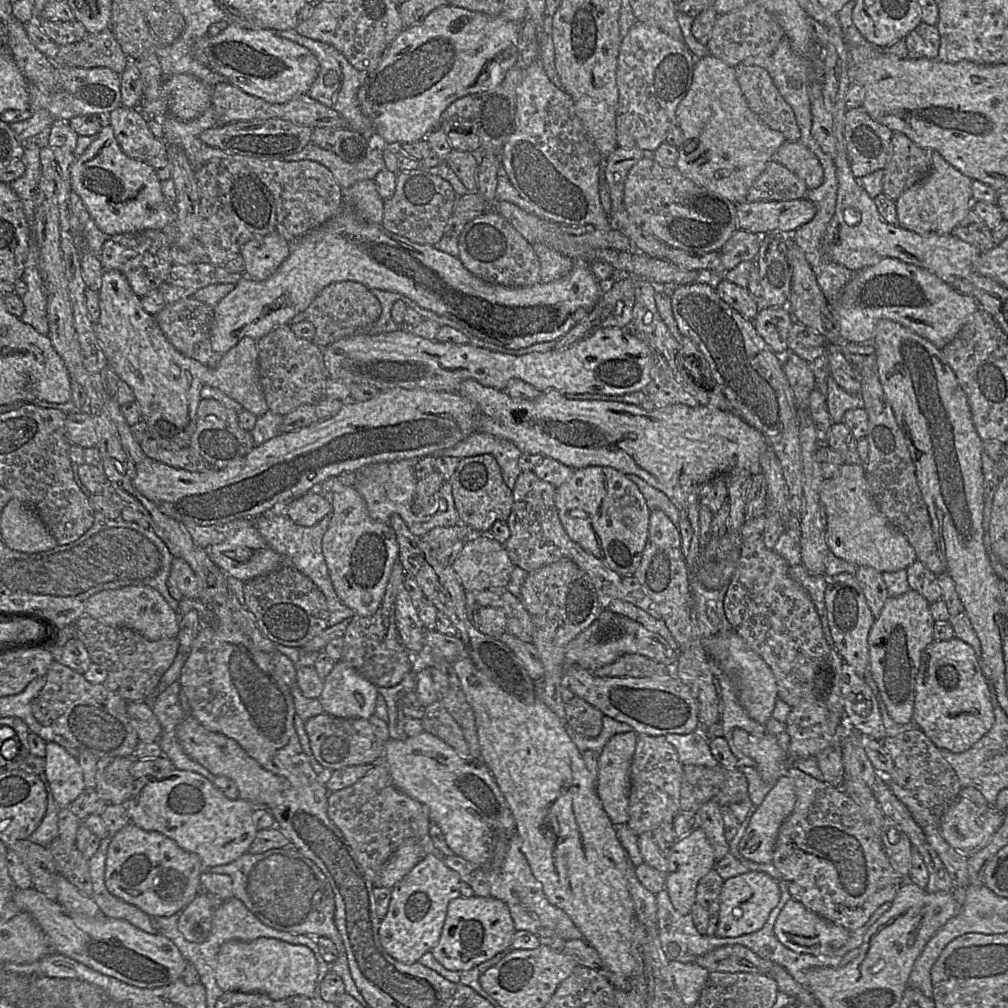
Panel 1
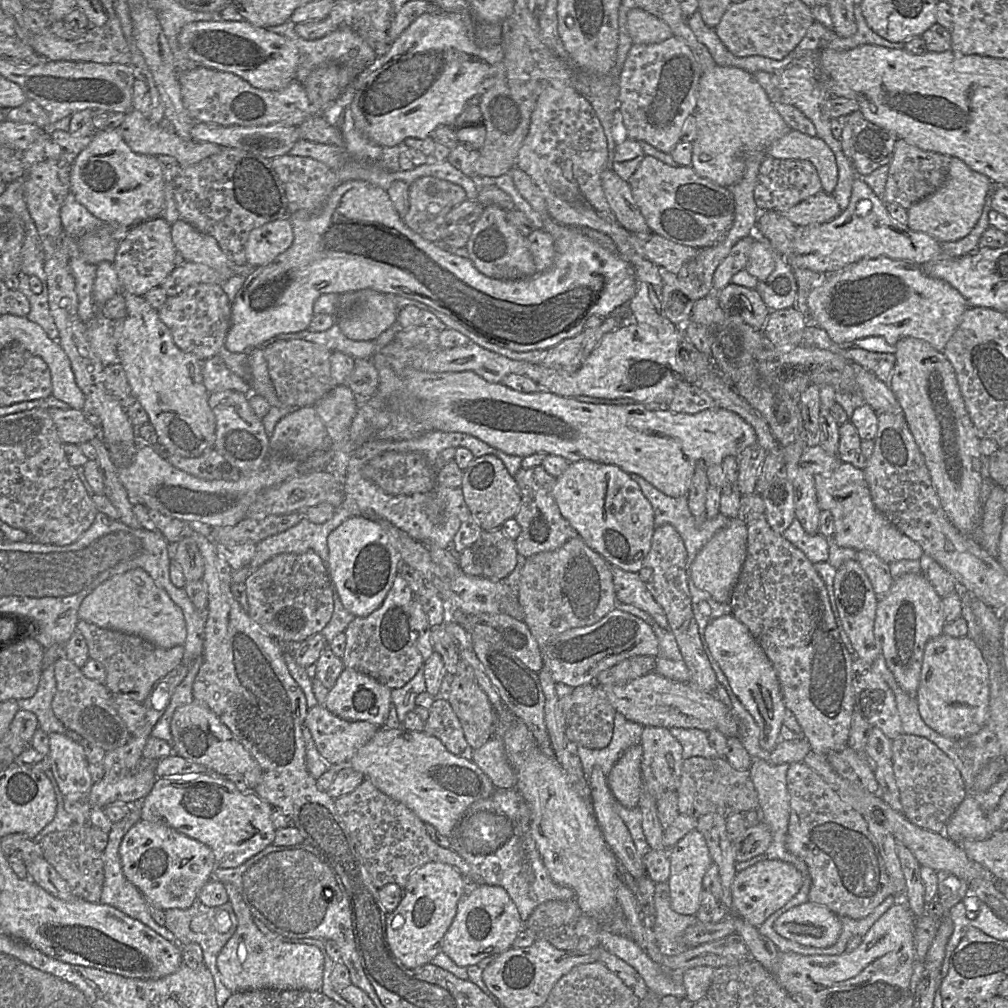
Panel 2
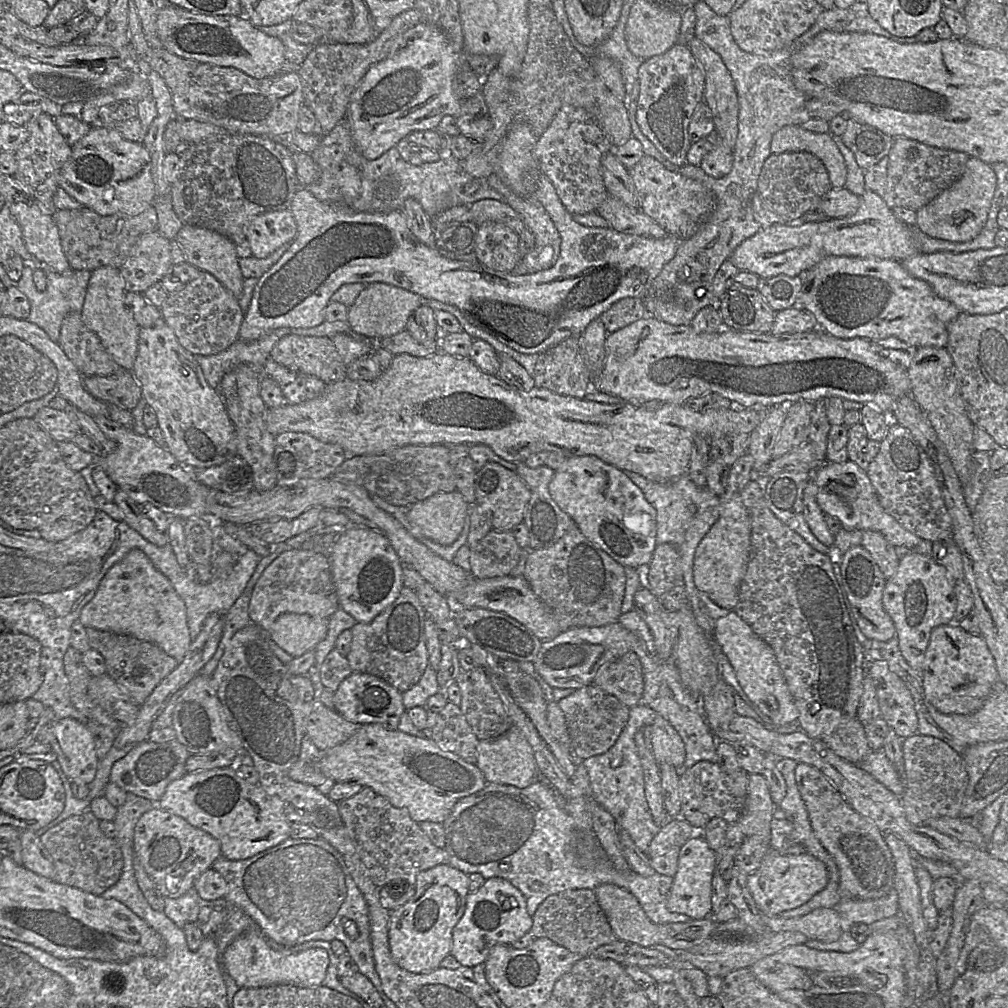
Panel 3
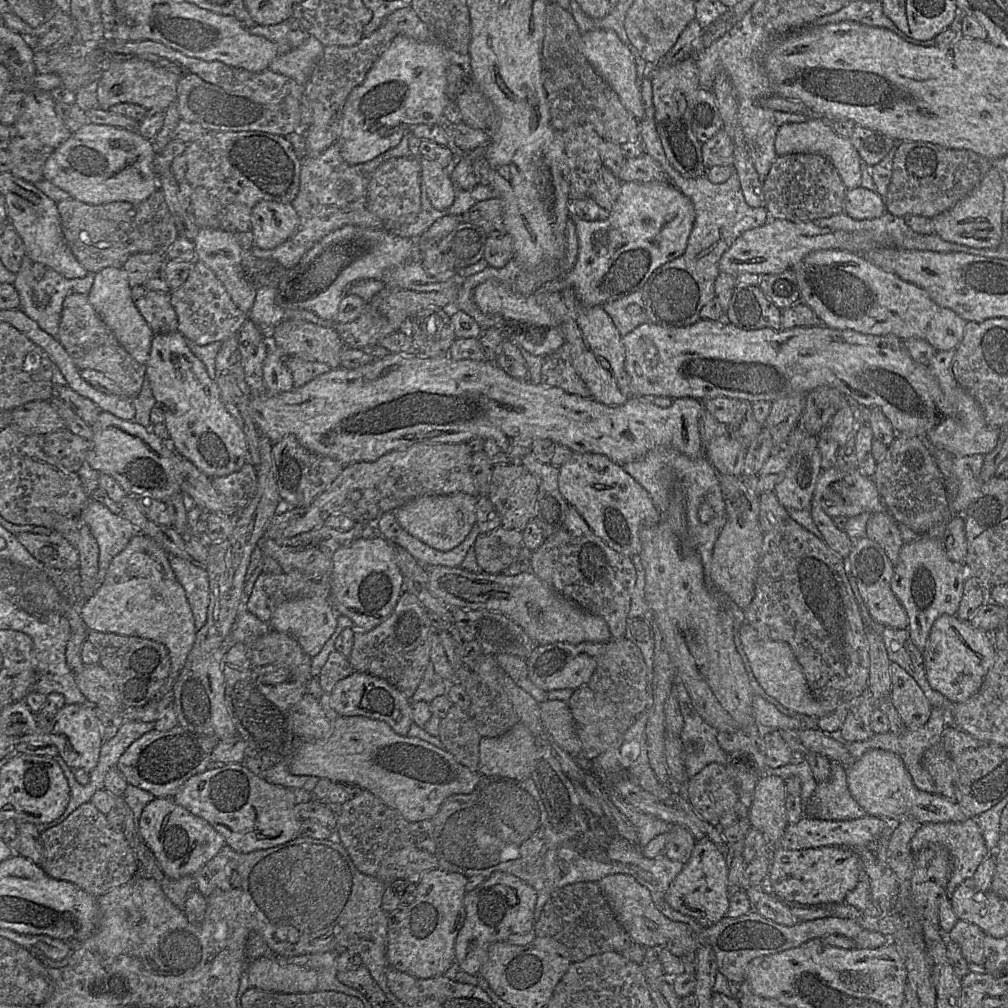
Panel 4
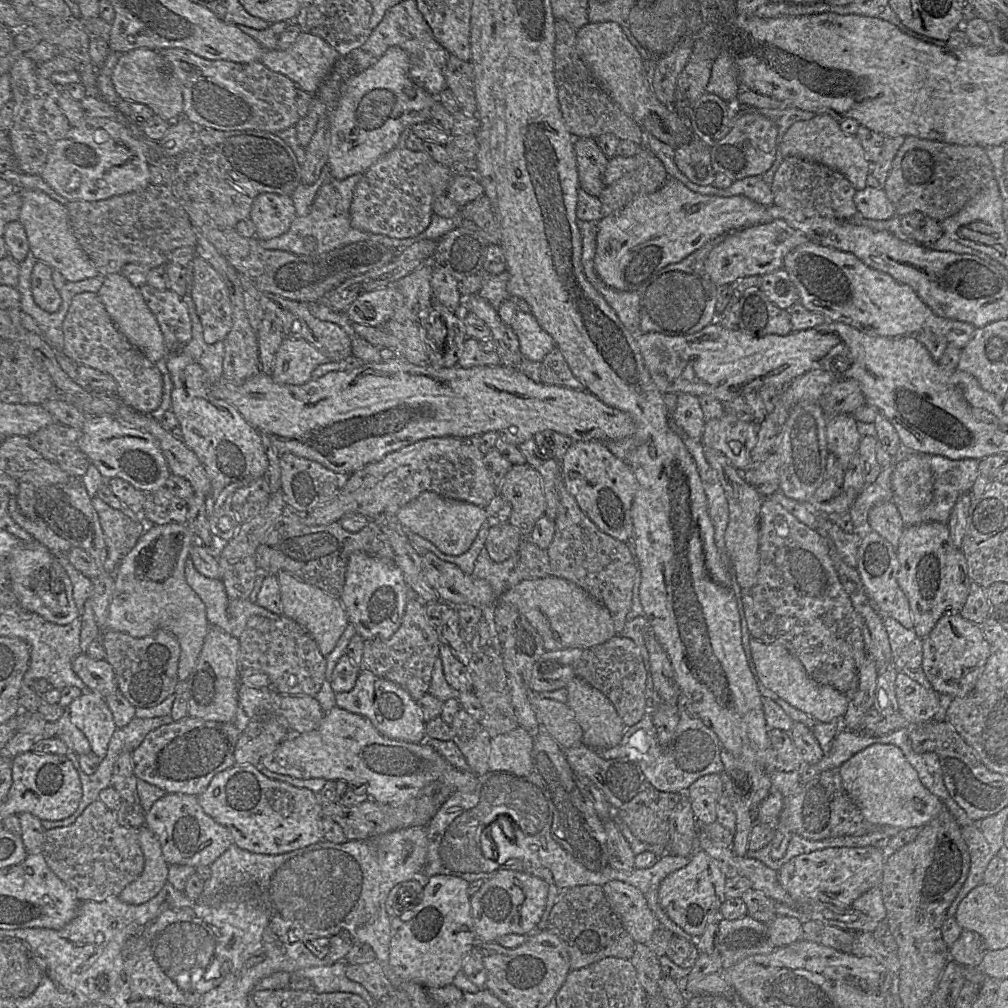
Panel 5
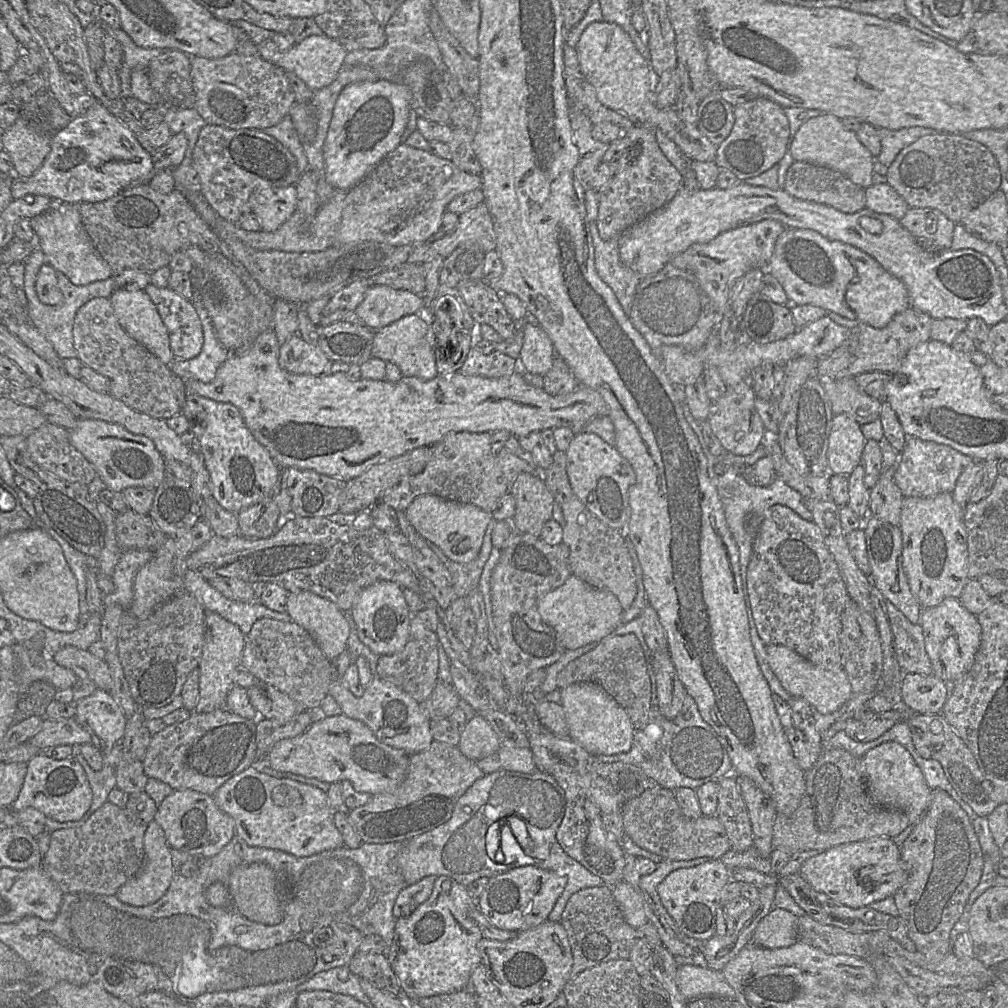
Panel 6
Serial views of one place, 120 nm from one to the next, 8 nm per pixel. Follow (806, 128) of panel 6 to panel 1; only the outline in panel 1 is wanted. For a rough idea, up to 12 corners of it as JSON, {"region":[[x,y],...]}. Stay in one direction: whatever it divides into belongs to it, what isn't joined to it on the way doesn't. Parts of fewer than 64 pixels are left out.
{"region":[[785,140],[772,160],[808,189],[823,182],[818,158],[800,140]]}

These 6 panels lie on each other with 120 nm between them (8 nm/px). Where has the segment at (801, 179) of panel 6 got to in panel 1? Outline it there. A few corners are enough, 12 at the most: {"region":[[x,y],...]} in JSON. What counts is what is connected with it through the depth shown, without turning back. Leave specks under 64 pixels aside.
{"region":[[773,160],[746,201],[805,198],[806,184]]}

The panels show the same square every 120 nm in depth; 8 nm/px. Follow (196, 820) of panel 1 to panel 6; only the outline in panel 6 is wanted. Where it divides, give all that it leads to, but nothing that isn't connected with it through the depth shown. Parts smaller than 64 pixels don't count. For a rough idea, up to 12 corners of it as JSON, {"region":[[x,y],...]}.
{"region":[[253,765],[213,795],[249,846],[344,847],[321,789]]}

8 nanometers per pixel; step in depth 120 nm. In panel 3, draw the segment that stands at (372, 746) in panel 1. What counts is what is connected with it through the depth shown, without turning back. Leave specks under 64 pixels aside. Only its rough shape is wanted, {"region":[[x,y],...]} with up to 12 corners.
{"region":[[314,699],[306,733],[325,752],[349,739],[360,724]]}

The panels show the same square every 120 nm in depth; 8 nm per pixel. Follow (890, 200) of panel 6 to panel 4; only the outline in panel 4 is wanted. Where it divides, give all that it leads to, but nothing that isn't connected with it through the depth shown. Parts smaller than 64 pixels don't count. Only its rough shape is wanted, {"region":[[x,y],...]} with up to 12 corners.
{"region":[[864,187],[847,189],[843,213],[856,219],[879,218],[884,199]]}

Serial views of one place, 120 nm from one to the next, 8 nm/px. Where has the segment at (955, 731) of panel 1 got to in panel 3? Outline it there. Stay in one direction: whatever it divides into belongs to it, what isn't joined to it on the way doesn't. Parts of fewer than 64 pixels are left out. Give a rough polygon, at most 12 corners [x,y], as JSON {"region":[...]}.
{"region":[[935,627],[925,697],[943,714],[977,712],[998,681],[981,635]]}

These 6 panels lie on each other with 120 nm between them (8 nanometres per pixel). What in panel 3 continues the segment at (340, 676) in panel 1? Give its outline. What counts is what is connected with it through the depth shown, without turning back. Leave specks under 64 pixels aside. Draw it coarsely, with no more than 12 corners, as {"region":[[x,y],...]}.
{"region":[[361,672],[334,693],[334,710],[355,724],[398,730],[402,693]]}

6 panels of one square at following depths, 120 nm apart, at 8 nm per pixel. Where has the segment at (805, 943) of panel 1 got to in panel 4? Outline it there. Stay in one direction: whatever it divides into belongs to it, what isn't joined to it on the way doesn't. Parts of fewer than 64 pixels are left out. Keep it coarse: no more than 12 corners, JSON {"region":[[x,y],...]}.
{"region":[[768,889],[752,893],[752,910],[777,924],[798,922]]}

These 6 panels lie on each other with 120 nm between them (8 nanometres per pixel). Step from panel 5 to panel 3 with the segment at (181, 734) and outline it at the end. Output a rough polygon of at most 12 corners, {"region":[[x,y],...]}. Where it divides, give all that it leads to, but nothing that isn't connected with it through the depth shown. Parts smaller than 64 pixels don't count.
{"region":[[147,739],[113,764],[109,782],[157,804],[186,774],[176,739]]}

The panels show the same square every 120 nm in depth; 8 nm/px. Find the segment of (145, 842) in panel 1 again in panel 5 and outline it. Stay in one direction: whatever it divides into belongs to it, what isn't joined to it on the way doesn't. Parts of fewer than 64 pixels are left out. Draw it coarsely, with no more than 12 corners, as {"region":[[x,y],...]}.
{"region":[[195,795],[146,812],[169,865],[210,866],[233,844]]}

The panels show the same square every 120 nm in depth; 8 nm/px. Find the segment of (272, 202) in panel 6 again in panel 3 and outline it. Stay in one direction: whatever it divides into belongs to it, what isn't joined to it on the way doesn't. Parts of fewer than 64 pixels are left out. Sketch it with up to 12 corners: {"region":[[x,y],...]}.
{"region":[[290,209],[250,223],[252,256],[262,259],[290,244],[297,223]]}

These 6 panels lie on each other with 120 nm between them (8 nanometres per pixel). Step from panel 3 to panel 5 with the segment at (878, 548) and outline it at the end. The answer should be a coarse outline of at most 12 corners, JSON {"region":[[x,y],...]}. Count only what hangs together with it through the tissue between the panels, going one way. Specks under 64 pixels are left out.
{"region":[[893,501],[870,509],[868,527],[897,549],[905,526]]}

